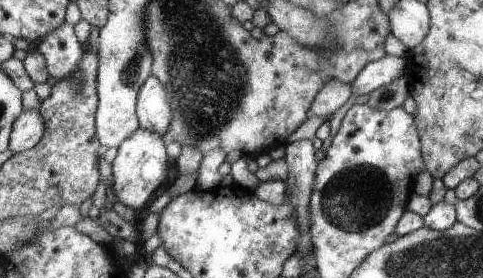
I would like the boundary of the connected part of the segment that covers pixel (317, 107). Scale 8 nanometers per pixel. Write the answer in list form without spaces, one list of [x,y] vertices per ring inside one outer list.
[[[329,79],[316,94],[316,99],[308,111],[308,117],[318,115],[330,117],[334,112],[348,101],[351,96],[351,87],[338,79]]]

